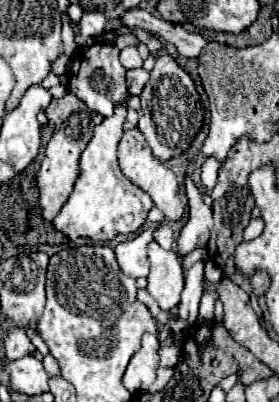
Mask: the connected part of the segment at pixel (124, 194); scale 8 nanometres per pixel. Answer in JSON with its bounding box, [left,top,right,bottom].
[53,104,153,240]

